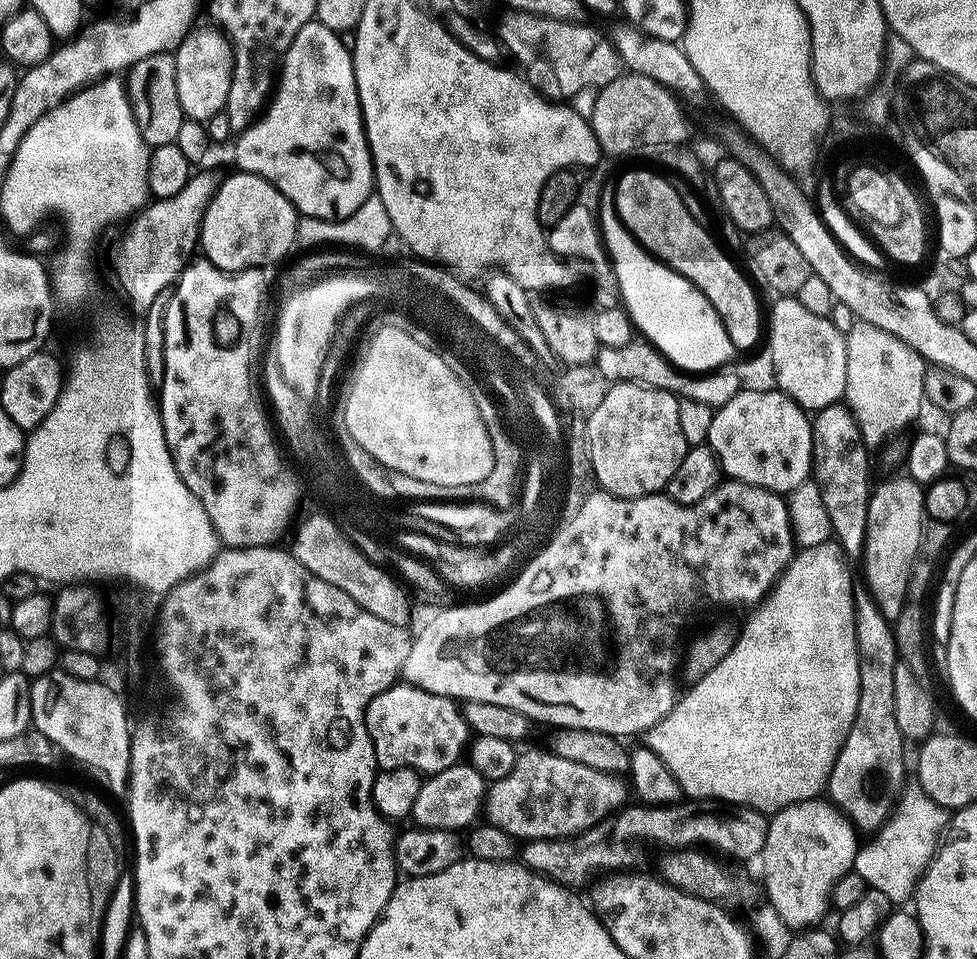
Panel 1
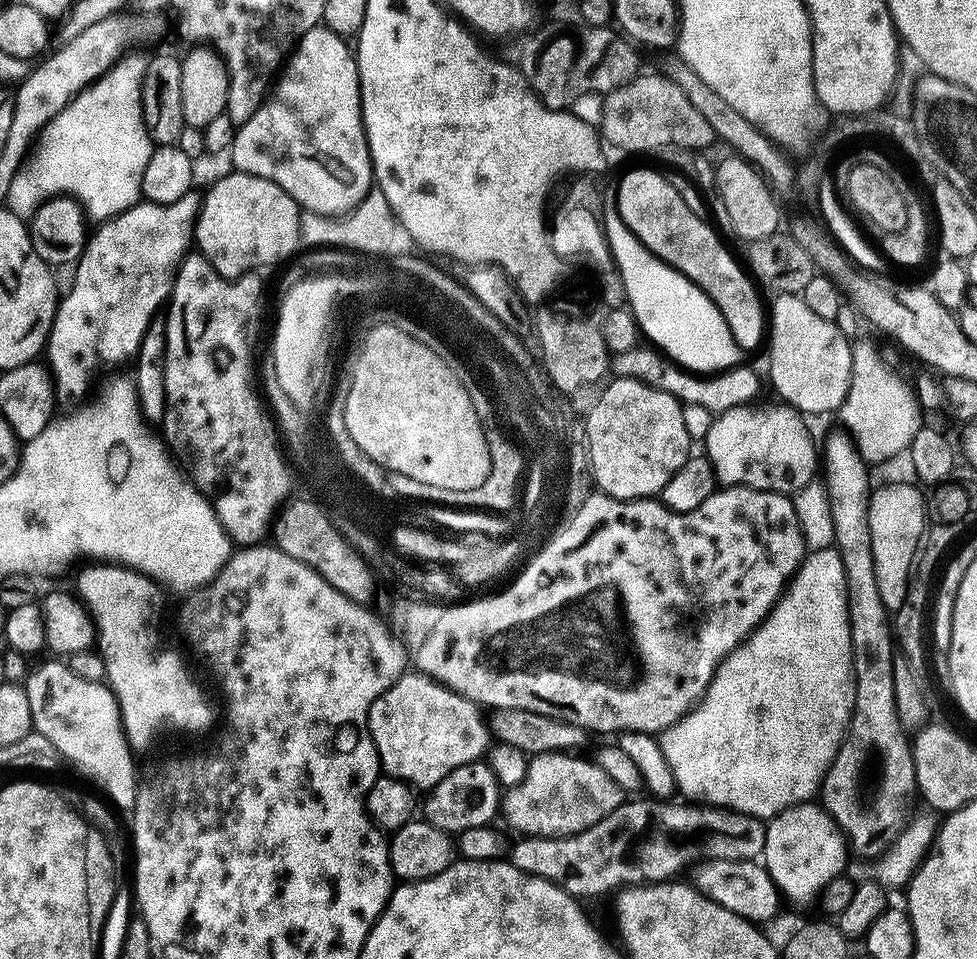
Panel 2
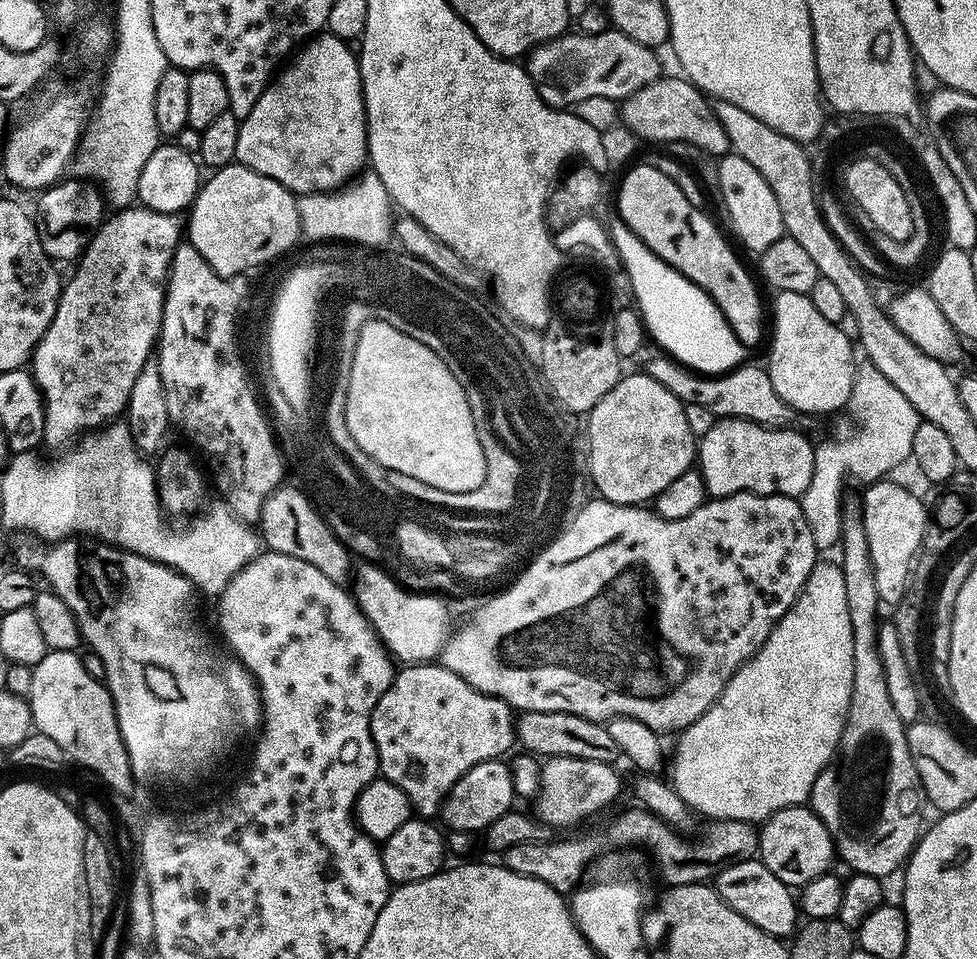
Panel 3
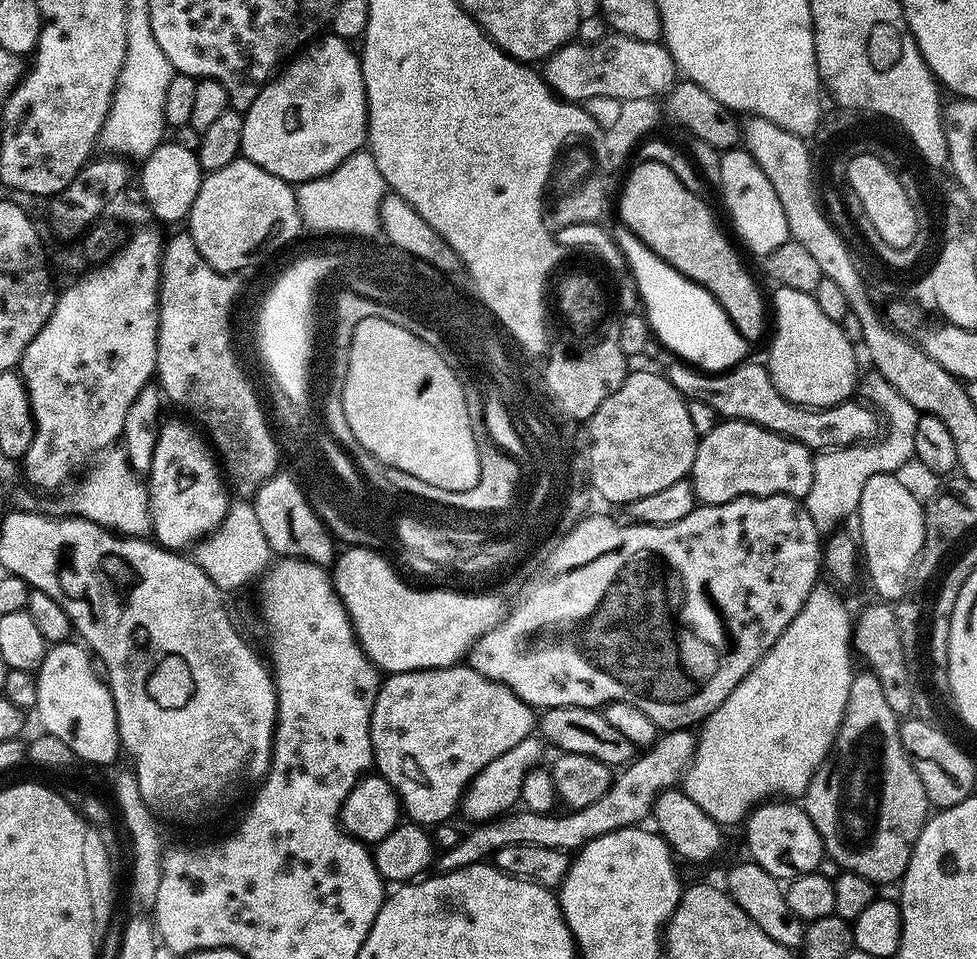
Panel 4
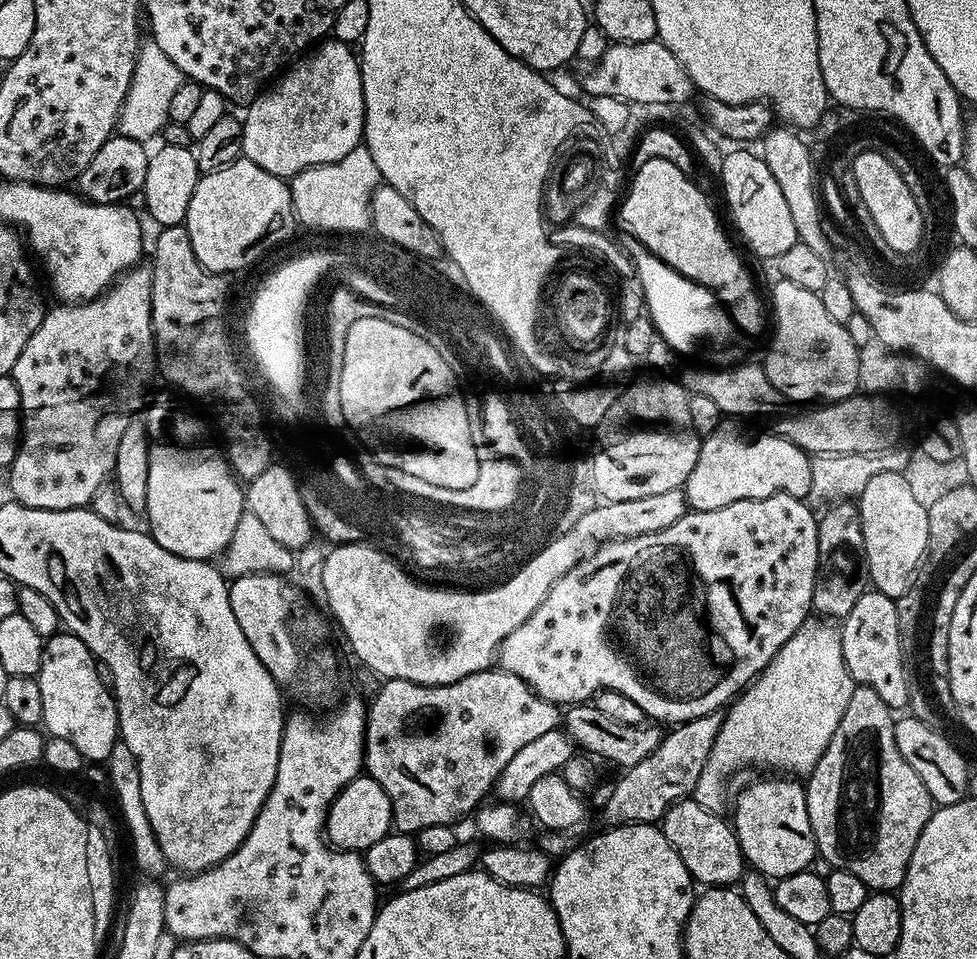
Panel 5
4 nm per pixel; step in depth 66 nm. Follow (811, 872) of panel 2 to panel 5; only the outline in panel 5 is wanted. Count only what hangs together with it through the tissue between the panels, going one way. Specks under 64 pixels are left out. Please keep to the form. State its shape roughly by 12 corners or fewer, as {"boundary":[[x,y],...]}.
{"boundary":[[796,778],[756,780],[730,823],[765,877],[811,869],[818,853]]}

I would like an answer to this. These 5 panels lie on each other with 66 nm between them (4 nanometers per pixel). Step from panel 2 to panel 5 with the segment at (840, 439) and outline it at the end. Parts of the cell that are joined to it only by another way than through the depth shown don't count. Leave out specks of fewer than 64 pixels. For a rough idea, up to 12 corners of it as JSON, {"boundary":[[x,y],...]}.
{"boundary":[[853,687],[804,790],[819,859],[903,888],[934,811]]}

